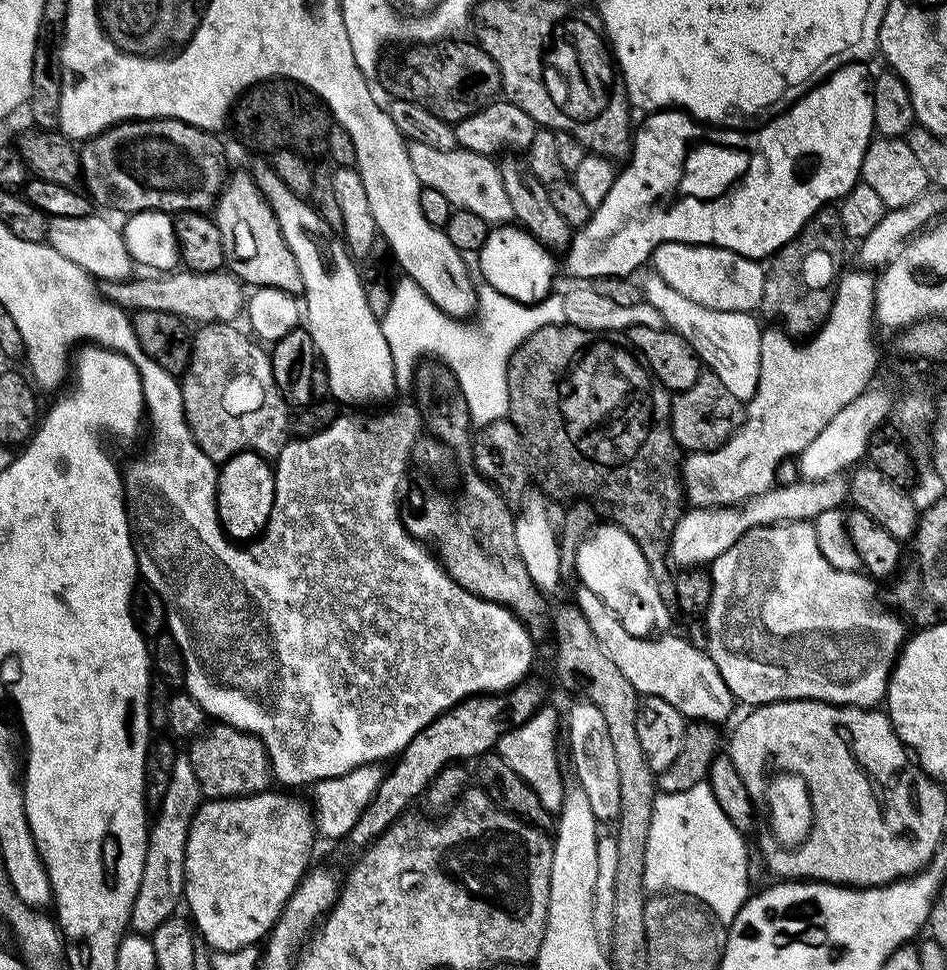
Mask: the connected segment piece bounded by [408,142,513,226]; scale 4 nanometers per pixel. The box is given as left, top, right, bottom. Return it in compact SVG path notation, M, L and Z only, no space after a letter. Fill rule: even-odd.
M415 142L408 144L408 157L414 166L414 174L420 185L438 190L451 202L453 209L476 214L489 226L507 225L513 219L510 210L510 198L506 195L506 186L502 186L500 166L493 157L474 154L459 146L451 148L448 152L439 152L437 148Z

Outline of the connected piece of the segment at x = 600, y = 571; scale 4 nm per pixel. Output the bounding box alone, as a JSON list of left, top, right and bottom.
[575,522,671,639]

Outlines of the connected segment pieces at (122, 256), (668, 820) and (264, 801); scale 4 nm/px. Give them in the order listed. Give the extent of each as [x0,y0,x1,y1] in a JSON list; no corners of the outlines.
[[46,214,134,281],[645,781,750,923],[183,790,318,952]]

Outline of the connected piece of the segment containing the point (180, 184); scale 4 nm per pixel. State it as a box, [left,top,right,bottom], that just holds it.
[79,118,226,214]

